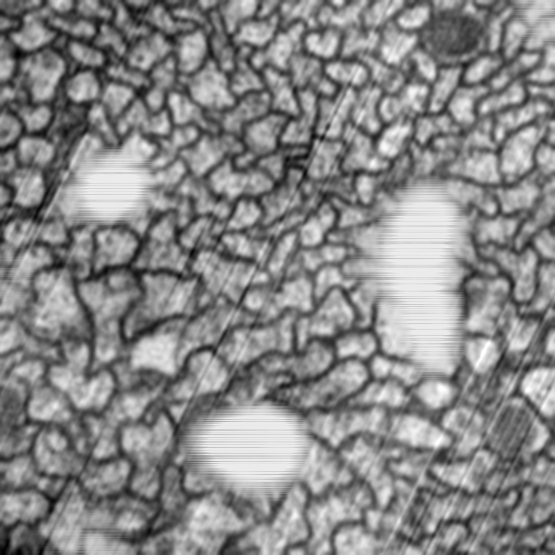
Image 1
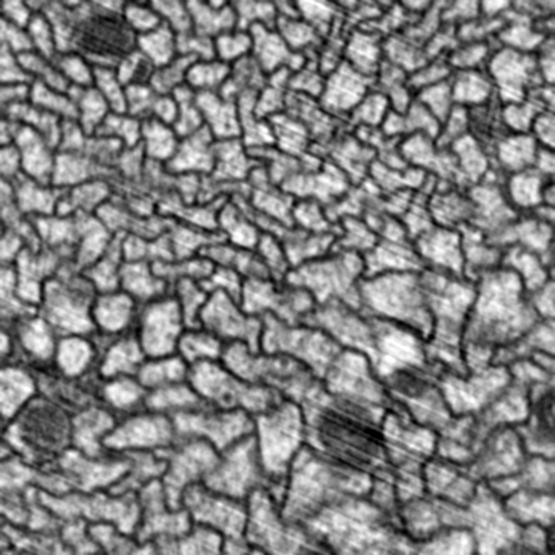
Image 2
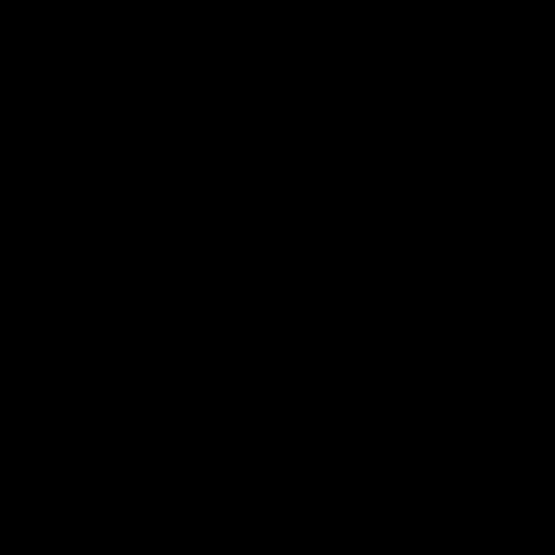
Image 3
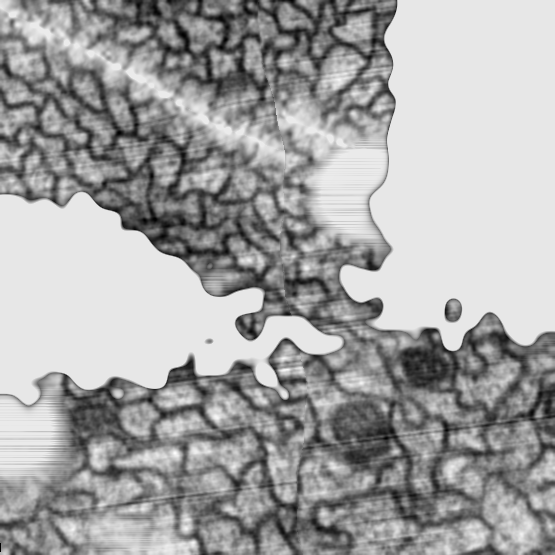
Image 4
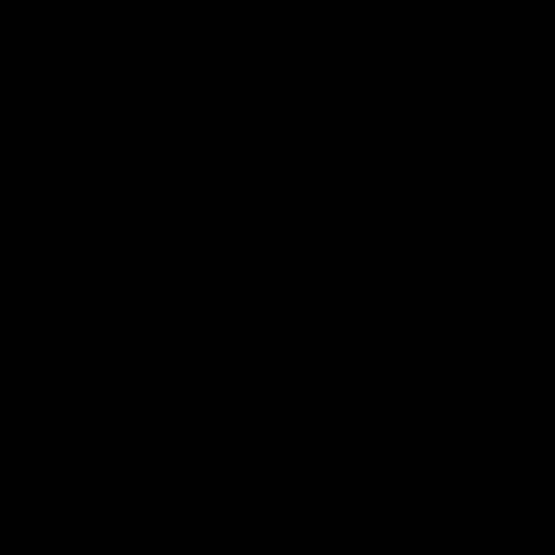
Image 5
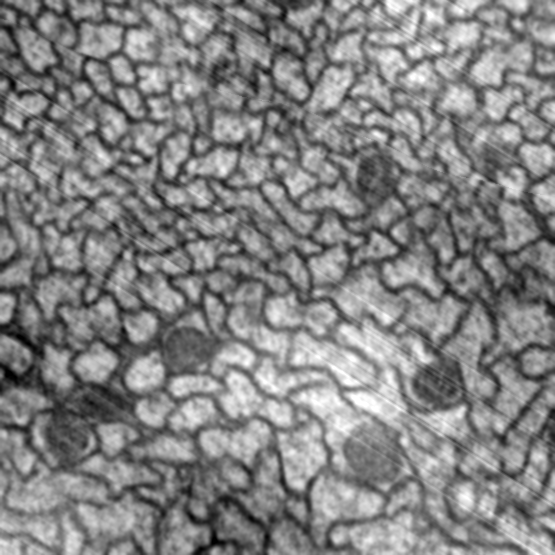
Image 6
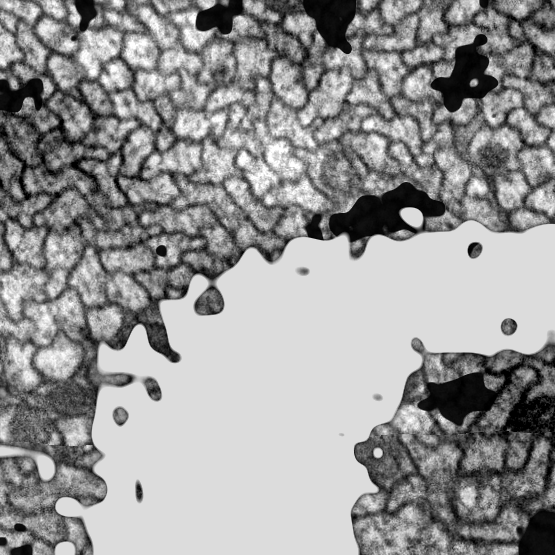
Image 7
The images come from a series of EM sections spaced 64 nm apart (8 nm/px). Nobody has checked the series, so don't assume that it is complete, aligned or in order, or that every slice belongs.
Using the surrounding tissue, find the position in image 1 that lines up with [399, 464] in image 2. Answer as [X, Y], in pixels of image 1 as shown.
[155, 464]

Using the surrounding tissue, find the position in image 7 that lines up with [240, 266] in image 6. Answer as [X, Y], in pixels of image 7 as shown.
[203, 261]

